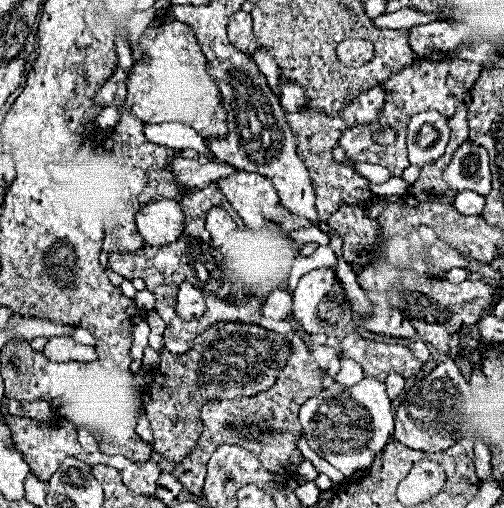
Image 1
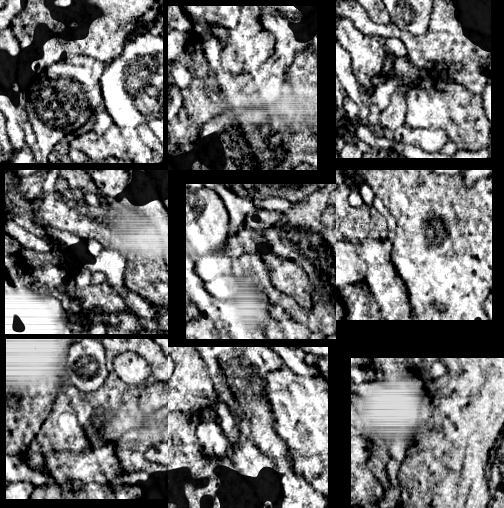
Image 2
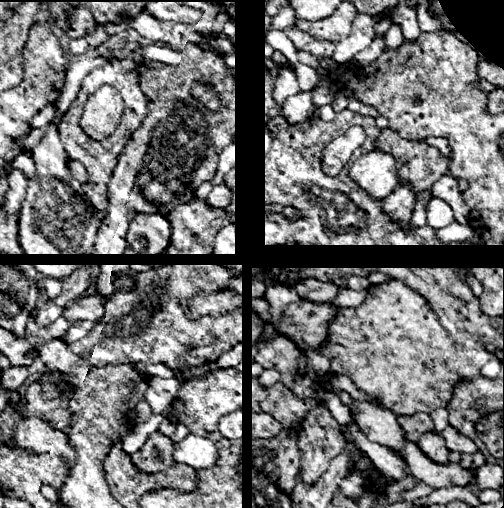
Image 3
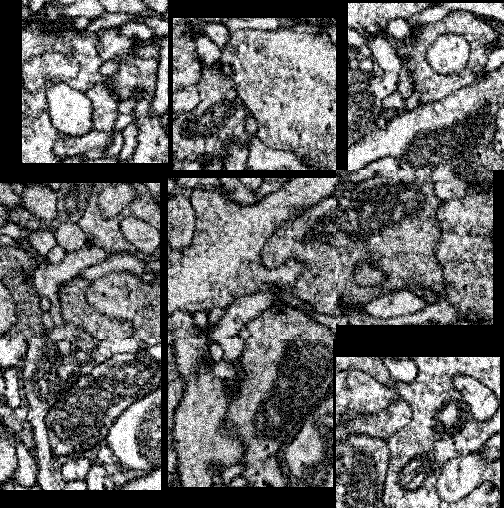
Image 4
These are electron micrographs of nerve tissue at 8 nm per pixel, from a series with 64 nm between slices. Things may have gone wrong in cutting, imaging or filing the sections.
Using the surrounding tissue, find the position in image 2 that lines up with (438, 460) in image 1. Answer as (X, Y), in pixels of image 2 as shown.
(53, 48)

